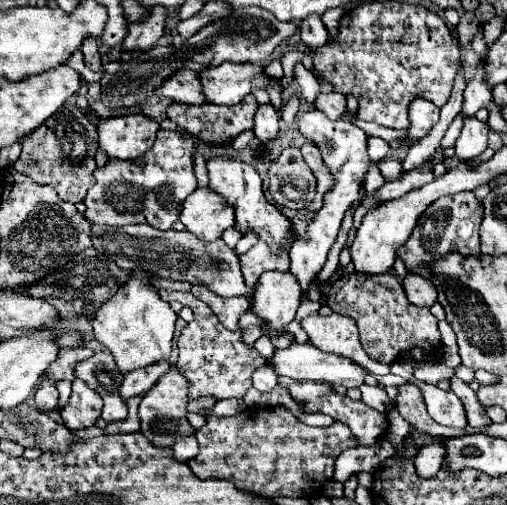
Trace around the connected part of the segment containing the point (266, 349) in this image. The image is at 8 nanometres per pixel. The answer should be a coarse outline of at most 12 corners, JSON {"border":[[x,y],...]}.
{"border":[[262,335],[254,345],[268,361],[272,359],[274,345],[266,335]]}

